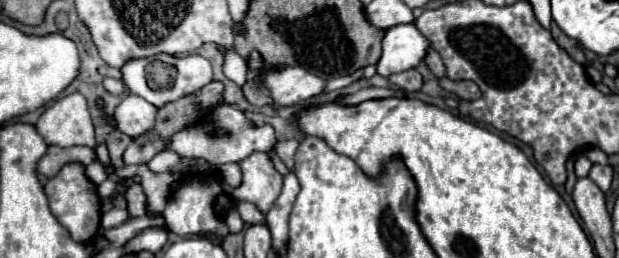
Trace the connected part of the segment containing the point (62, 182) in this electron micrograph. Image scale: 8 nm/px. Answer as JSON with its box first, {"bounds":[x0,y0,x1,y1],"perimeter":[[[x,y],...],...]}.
{"bounds":[46,163,100,241],"perimeter":[[[74,163],[66,165],[56,177],[46,183],[46,195],[50,201],[50,209],[56,219],[70,231],[74,241],[88,241],[96,235],[100,225],[100,197],[96,195],[96,187],[84,175],[84,167]]]}

